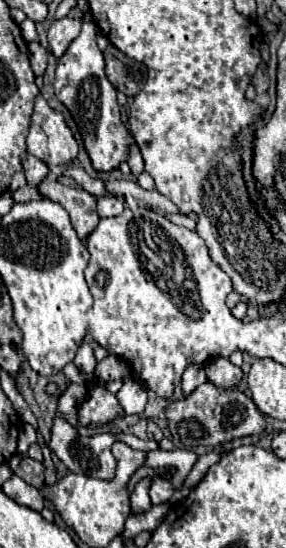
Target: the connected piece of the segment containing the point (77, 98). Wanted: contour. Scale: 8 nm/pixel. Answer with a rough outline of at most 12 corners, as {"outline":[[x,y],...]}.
{"outline":[[95,25],[59,57],[53,87],[97,171],[127,161]]}

